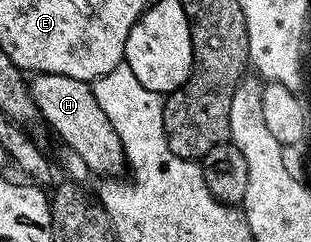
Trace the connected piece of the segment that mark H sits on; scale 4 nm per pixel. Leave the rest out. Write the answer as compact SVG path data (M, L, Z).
M36 73L31 76L30 86L34 105L40 110L40 119L52 126L53 133L64 142L67 150L78 153L78 157L86 161L93 176L120 177L125 174L124 146L122 141L118 141L118 133L114 133L114 125L110 125L110 117L102 113L89 80L58 73Z

